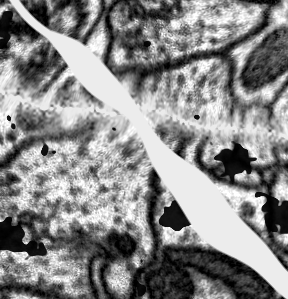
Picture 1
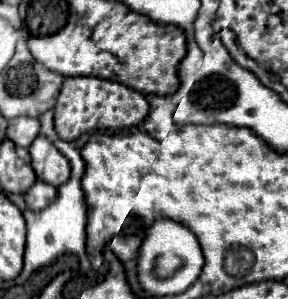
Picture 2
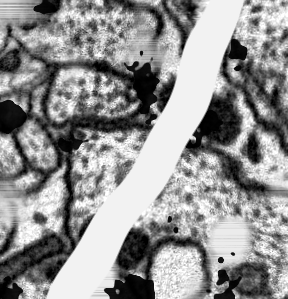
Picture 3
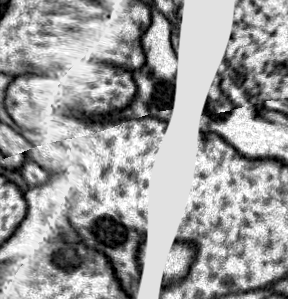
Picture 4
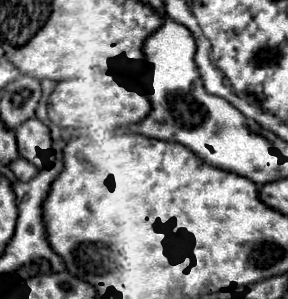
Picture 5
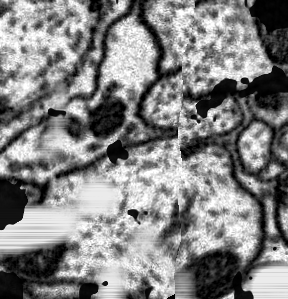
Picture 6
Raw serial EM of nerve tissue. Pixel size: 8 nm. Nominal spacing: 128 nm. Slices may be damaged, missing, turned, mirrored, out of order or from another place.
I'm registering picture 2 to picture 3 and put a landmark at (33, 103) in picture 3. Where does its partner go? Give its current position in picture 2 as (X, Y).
(38, 116)

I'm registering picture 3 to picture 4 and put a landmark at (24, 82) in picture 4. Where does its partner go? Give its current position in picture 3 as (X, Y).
(61, 74)

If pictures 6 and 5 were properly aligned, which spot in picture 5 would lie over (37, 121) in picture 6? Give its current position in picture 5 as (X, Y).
(252, 125)

